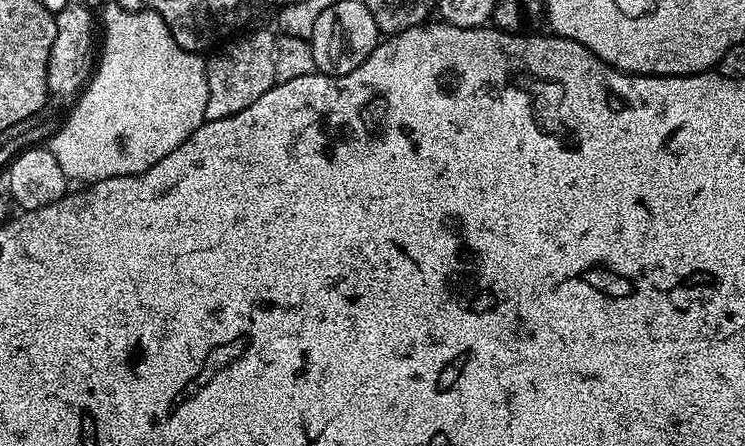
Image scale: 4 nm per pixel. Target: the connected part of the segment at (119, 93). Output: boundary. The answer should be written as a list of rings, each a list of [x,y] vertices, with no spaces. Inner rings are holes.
[[[113,6],[104,12],[104,53],[98,56],[103,65],[99,79],[72,116],[71,124],[60,133],[51,148],[58,166],[69,181],[84,180],[85,185],[115,176],[137,176],[150,170],[154,162],[166,158],[170,150],[182,146],[194,130],[203,124],[207,102],[207,70],[205,61],[195,52],[188,52],[170,34],[166,22],[156,12],[131,12]]]

